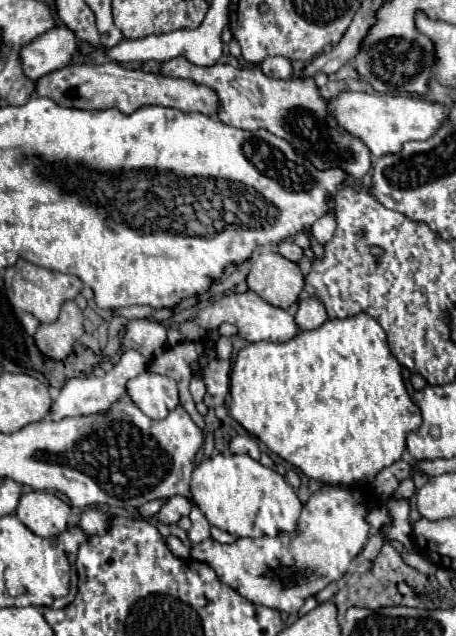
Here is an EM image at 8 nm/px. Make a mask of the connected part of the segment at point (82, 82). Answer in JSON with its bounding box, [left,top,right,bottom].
[36,61,220,117]

